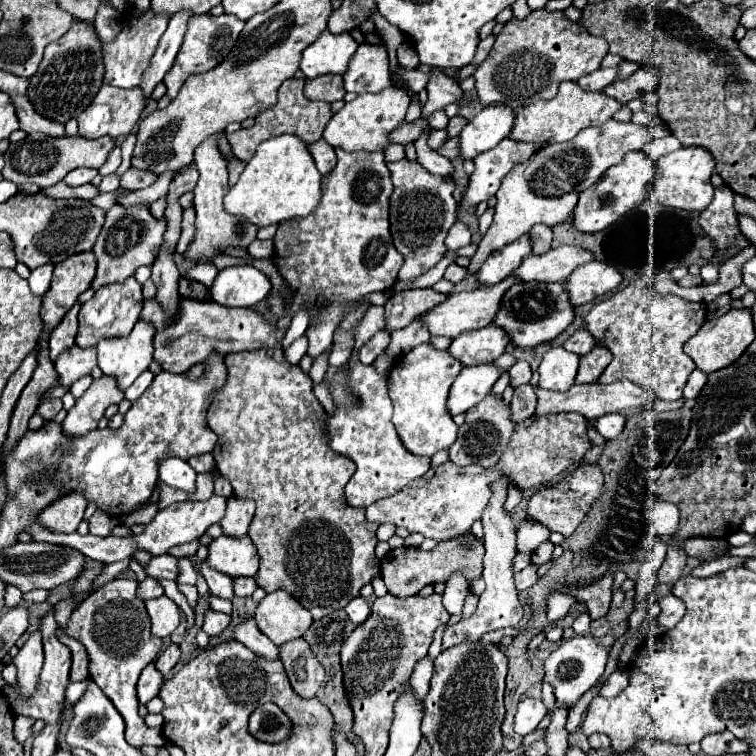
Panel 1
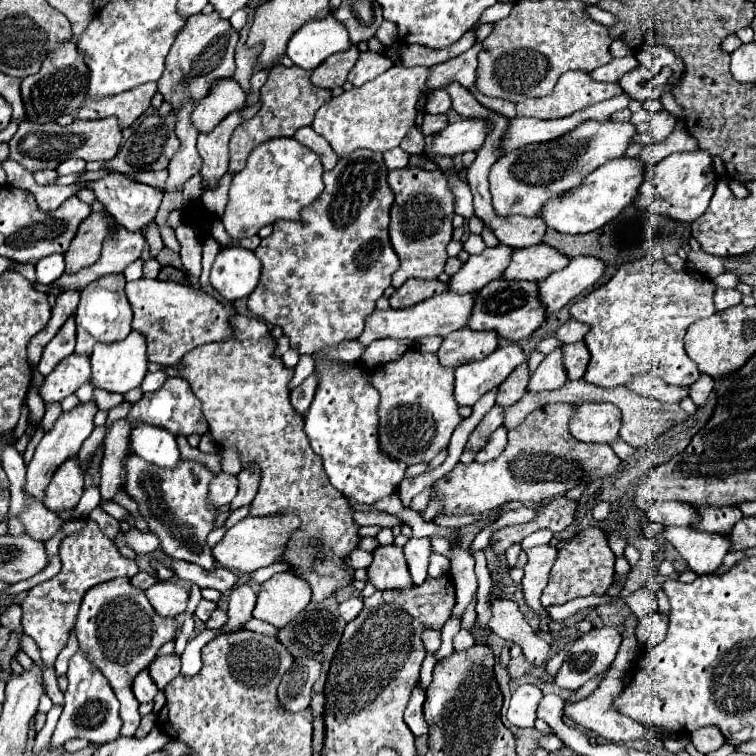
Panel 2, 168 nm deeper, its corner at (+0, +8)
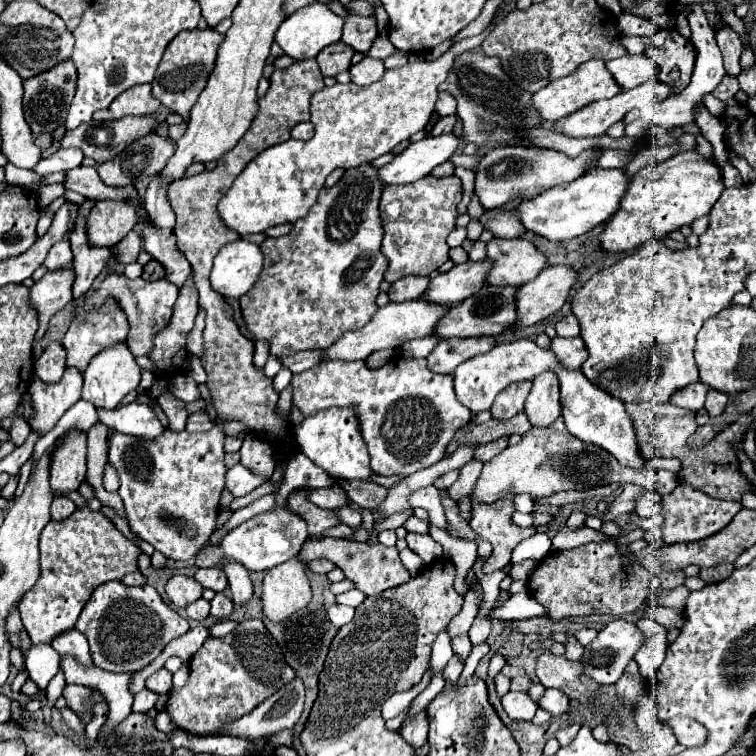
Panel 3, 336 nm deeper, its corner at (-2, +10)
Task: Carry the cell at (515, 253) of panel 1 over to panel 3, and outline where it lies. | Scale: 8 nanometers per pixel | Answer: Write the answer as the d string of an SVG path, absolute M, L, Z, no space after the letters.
M488 257L482 261L466 261L462 265L454 265L448 273L442 273L430 281L424 299L440 305L456 305L476 295L484 287L490 267L492 263Z

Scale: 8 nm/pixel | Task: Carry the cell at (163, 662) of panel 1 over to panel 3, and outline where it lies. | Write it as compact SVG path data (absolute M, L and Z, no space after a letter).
M162 667L160 671L156 671L154 675L150 675L146 679L146 687L156 691L156 693L170 693L170 689L172 689L172 673L166 667Z

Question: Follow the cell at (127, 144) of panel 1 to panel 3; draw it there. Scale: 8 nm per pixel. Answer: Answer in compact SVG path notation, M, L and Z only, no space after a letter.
M62 183L43 186L37 191L37 199L40 207L44 208L50 205L55 199L62 196L65 187Z

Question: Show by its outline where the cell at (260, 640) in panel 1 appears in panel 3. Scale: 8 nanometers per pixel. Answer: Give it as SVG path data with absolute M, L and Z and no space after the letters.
M226 561L224 573L228 577L228 585L232 589L232 601L234 605L246 605L250 603L254 591L252 591L252 581L248 577L248 569L238 565L236 561Z

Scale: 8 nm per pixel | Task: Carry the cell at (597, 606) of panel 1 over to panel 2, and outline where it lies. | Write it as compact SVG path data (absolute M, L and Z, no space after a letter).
M598 527L580 531L580 535L576 535L566 547L558 551L558 559L550 571L548 585L542 593L542 607L562 605L576 597L604 595L612 585L612 573L614 573L614 553L606 543L604 533Z

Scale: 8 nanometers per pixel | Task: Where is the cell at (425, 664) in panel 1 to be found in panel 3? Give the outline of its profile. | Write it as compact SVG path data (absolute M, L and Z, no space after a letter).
M420 711L416 713L416 717L412 717L402 729L400 729L400 735L410 743L414 745L416 749L422 747L428 739L428 715L426 711Z

